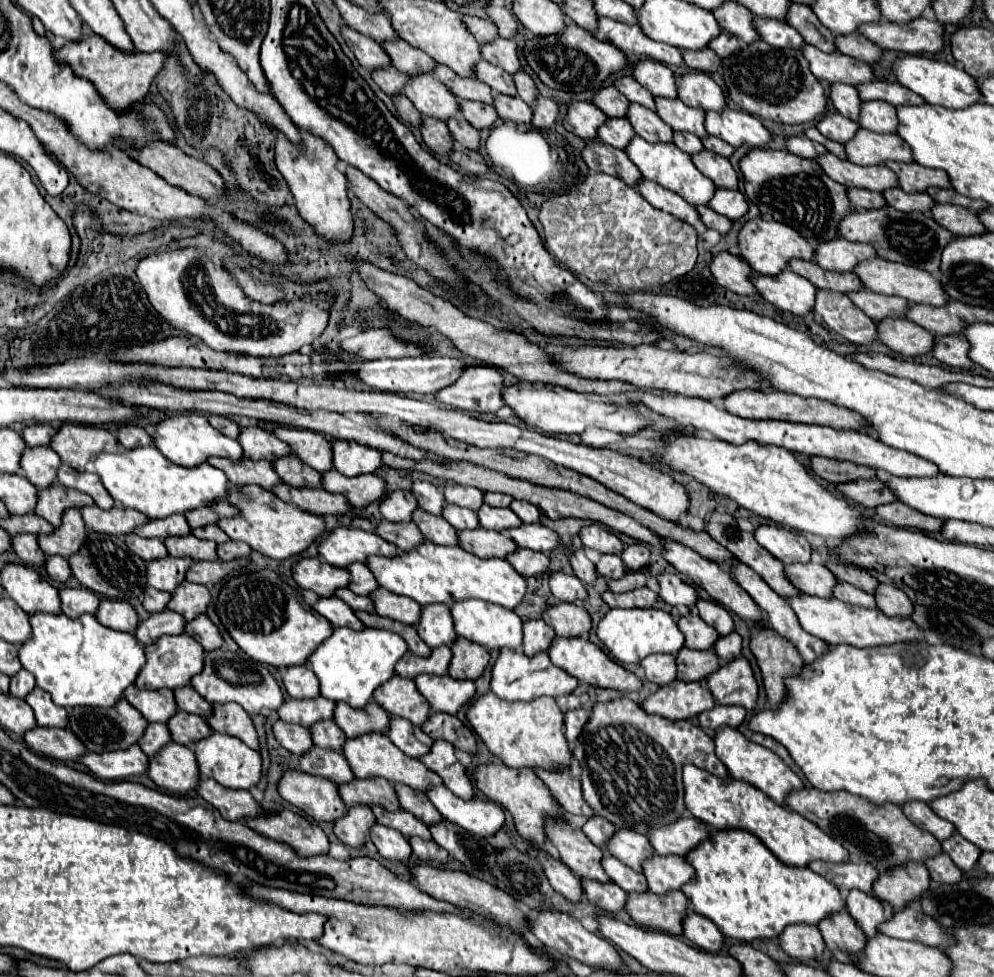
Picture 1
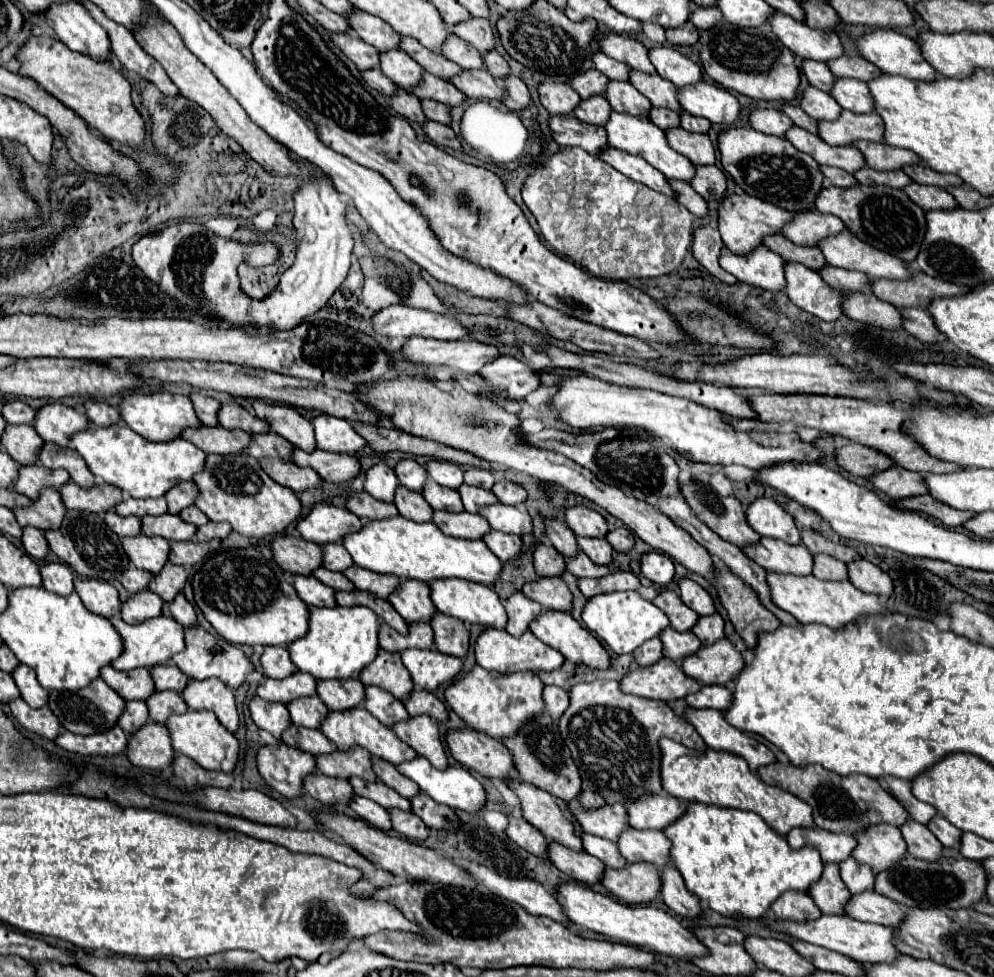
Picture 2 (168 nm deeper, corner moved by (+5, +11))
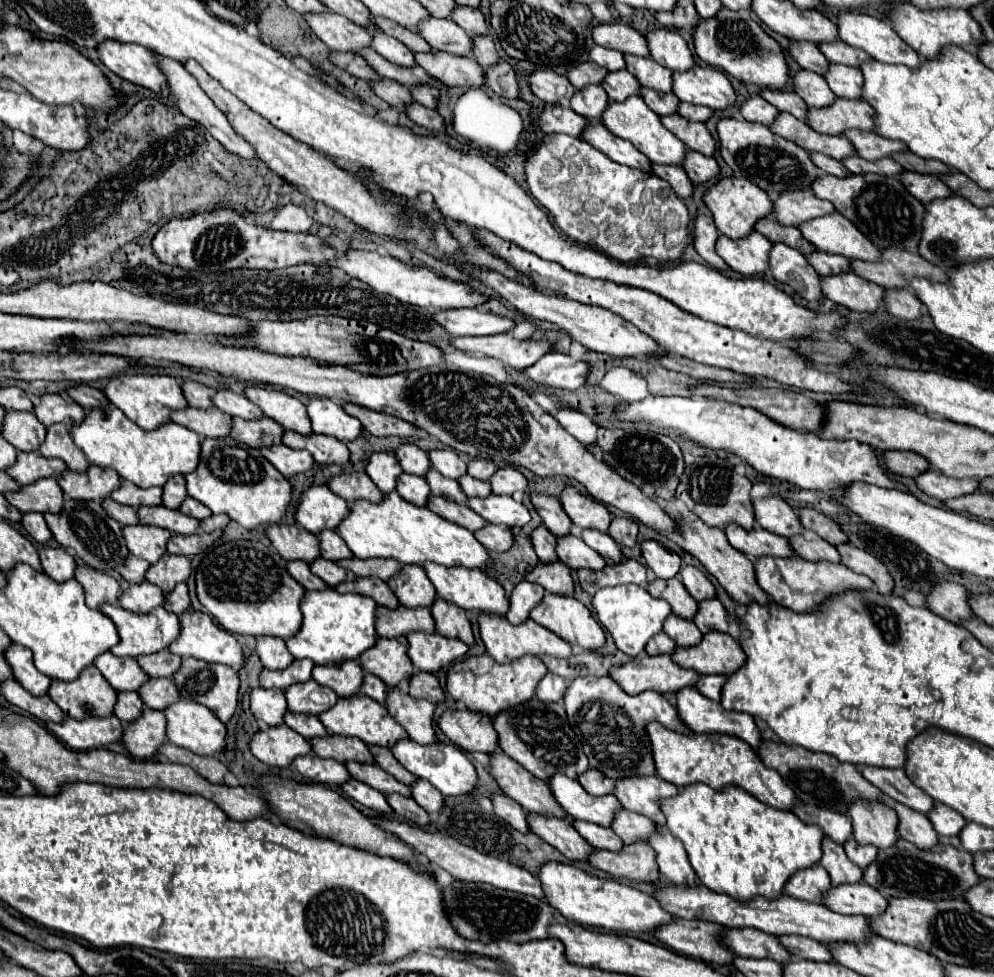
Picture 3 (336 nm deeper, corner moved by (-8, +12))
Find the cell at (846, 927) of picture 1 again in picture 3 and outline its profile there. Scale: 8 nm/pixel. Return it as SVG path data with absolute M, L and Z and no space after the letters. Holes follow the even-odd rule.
M830 837L822 839L822 859L820 859L820 863L830 873L832 885L858 883L862 879L862 869L858 865L854 865L846 857L842 845L838 845L836 841L830 841Z

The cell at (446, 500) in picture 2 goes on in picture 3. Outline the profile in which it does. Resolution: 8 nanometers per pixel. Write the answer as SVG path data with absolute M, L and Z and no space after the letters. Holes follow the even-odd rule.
M430 467L430 469L426 471L424 479L428 481L432 495L440 495L440 497L446 497L446 499L450 499L450 501L458 501L460 505L466 505L468 499L466 499L466 495L462 493L458 481L442 477L434 467Z

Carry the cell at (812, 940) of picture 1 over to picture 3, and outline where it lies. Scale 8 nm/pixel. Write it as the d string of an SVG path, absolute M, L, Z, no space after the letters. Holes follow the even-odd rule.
M814 863L808 869L800 869L784 885L784 891L788 895L796 899L806 899L812 903L822 903L822 895L828 889L830 889L830 875L820 863Z

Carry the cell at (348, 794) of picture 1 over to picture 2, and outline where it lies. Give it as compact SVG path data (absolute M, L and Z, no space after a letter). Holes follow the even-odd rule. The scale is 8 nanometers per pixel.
M361 748L349 750L349 754L339 754L339 750L335 750L333 754L325 754L315 760L317 760L317 770L325 776L343 778L343 780L357 776L367 782L377 782L377 776L371 764L371 754L367 750L361 750Z

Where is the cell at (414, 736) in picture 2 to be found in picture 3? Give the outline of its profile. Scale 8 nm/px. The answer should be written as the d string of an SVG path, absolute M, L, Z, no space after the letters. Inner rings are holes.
M388 687L384 705L388 713L406 729L410 739L422 745L430 745L436 741L436 733L432 729L432 719L434 719L432 701L414 699L408 693L404 693L400 687Z

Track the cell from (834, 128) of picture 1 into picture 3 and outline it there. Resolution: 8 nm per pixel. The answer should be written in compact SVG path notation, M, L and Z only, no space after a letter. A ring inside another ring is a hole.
M806 69L796 71L792 85L794 85L794 93L802 97L810 107L826 107L836 99L836 95L826 85L824 77L814 71L806 71Z

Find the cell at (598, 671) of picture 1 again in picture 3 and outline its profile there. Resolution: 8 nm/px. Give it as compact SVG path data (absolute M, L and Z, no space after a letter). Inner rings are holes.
M546 593L540 605L530 611L530 617L554 631L568 643L576 643L584 649L598 649L606 643L606 635L592 613L570 595L550 595Z

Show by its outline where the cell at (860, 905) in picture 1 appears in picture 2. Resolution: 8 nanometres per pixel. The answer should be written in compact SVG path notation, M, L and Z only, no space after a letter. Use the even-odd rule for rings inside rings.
M849 858L849 862L841 862L841 878L851 894L861 894L875 888L875 874L861 866L855 858Z

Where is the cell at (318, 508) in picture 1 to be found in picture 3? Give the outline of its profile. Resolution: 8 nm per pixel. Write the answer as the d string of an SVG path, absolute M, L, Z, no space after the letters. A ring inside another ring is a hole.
M272 445L272 447L262 447L260 453L284 475L292 477L298 473L304 473L312 469L314 459L310 457L308 451L304 449L290 449L286 445Z

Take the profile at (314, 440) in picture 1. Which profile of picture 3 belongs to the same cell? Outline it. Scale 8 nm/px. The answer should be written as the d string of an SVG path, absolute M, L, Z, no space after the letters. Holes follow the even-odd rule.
M246 387L244 395L262 409L264 415L272 417L284 429L292 429L296 433L312 433L310 421L306 417L306 407L300 399L286 395L278 389L260 389L260 387Z

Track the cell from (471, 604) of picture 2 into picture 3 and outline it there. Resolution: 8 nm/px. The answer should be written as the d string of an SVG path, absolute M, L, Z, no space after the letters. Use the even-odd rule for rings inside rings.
M428 563L424 569L426 569L428 579L434 583L438 597L442 597L442 599L446 599L446 601L450 601L462 609L478 609L482 613L506 615L508 599L506 599L502 585L498 581L494 581L492 577L488 577L486 573L482 573L480 569L466 569L462 565L444 567L438 563Z

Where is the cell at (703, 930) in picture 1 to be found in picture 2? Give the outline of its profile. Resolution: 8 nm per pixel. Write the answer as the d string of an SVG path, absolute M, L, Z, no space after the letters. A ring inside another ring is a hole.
M667 866L661 870L663 886L661 886L661 896L663 902L667 904L669 910L683 918L699 918L701 916L701 904L699 898L693 898L689 890L685 890L685 884L681 882L681 874L677 874L675 866Z

